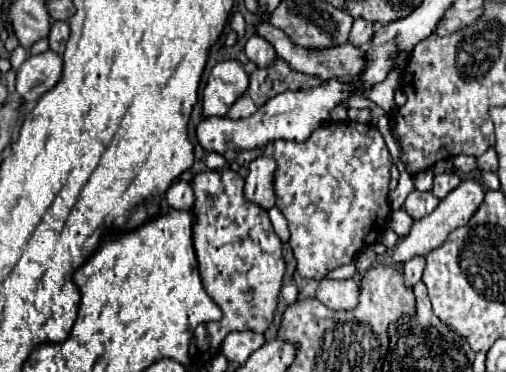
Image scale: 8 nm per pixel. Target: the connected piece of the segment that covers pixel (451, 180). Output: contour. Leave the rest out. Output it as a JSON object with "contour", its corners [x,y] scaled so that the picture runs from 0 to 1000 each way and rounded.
{"contour":[[[870,465],[858,476],[858,508],[854,519],[866,530],[866,535],[877,535],[893,508],[901,508],[909,492],[909,476],[901,465]]]}

